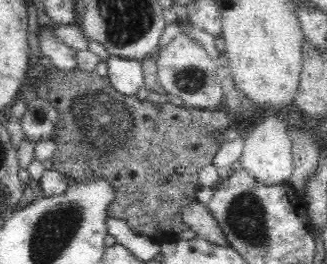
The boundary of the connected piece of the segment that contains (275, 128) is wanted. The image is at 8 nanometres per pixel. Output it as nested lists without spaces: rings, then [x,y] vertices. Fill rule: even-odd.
[[[278,115],[259,117],[250,125],[250,137],[244,140],[243,150],[239,156],[239,164],[255,181],[261,185],[287,185],[290,181],[294,158],[292,155],[292,139],[287,135],[287,123]]]

